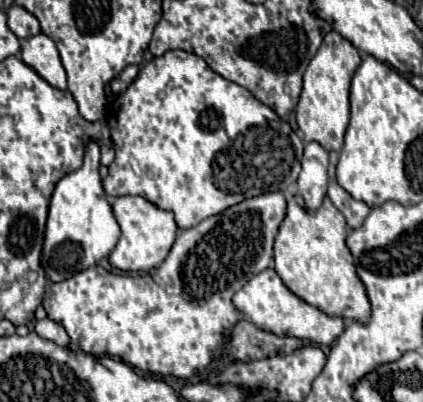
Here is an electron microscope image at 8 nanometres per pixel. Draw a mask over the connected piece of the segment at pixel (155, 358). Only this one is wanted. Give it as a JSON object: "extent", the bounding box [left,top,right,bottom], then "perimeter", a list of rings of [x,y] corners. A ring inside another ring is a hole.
{"extent":[44,193,286,379],"perimeter":[[[264,193],[260,197],[252,197],[248,201],[242,201],[240,205],[234,205],[232,209],[226,209],[224,213],[216,215],[216,217],[208,217],[204,219],[200,225],[192,227],[192,229],[184,229],[178,233],[166,261],[162,265],[158,265],[156,269],[150,269],[148,273],[138,273],[138,275],[114,275],[106,269],[102,269],[100,265],[94,265],[86,271],[80,271],[76,273],[74,277],[70,279],[64,279],[60,283],[52,283],[46,293],[44,293],[44,309],[48,313],[48,317],[56,323],[60,323],[66,333],[70,337],[70,349],[74,351],[81,349],[84,353],[90,353],[90,355],[96,355],[96,357],[102,357],[102,355],[110,355],[110,357],[120,357],[126,365],[130,367],[136,367],[140,371],[150,371],[150,373],[156,373],[156,375],[174,375],[174,377],[180,377],[180,379],[192,379],[194,375],[198,375],[200,371],[208,369],[212,361],[220,359],[226,349],[224,349],[224,333],[228,331],[228,327],[232,327],[234,323],[240,321],[240,311],[234,307],[232,303],[232,297],[236,291],[240,291],[256,273],[264,271],[270,267],[272,263],[272,243],[274,243],[274,237],[276,237],[276,231],[284,219],[284,213],[286,213],[286,199],[282,193]]]}

